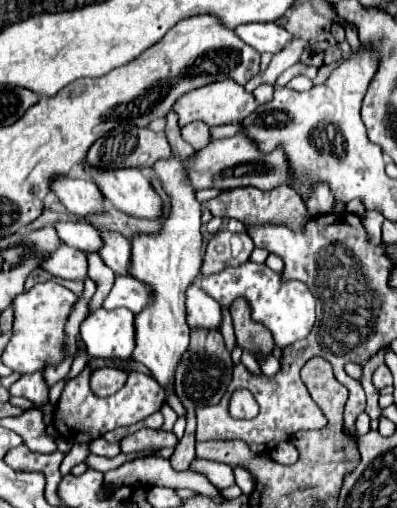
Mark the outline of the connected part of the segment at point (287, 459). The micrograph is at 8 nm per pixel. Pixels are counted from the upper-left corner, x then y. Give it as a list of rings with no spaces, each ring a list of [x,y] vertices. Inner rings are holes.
[[[284,441],[284,443],[278,443],[278,447],[270,453],[270,457],[282,465],[292,465],[298,461],[298,451],[290,441]]]

